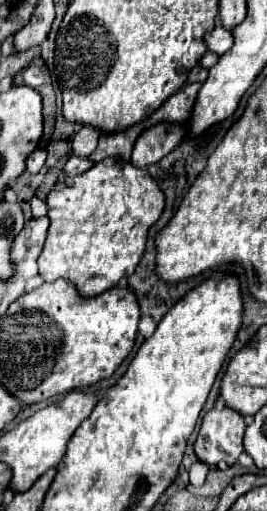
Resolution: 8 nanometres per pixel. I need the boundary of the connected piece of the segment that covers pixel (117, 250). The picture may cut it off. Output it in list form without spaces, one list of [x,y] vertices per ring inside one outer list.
[[[108,157],[92,165],[86,173],[78,177],[66,177],[64,181],[56,183],[48,193],[46,205],[48,205],[50,229],[44,251],[38,257],[38,271],[44,277],[44,281],[54,281],[58,277],[74,281],[78,291],[84,297],[88,297],[88,295],[100,295],[102,291],[122,283],[136,271],[146,251],[148,231],[160,219],[166,205],[166,197],[146,169],[140,169],[120,157]]]

